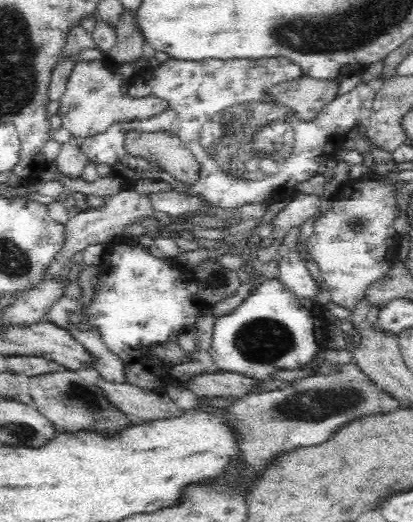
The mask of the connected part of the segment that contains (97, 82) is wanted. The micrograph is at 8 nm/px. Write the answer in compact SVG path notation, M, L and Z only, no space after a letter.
M91 60L77 62L71 70L63 96L60 98L58 115L61 118L62 128L67 130L71 137L87 138L106 132L114 122L120 120L145 119L154 113L160 113L166 102L154 96L145 98L131 98L123 93L122 69L110 65L105 60Z

